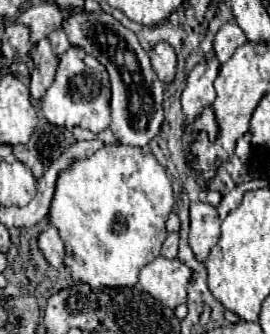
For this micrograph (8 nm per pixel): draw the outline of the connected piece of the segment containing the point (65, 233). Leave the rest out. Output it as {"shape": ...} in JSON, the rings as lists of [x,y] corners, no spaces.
{"shape":[[[116,143],[104,145],[102,151],[96,151],[96,157],[72,163],[72,167],[60,175],[50,207],[50,221],[66,241],[64,263],[72,271],[74,281],[88,283],[90,287],[132,287],[138,283],[142,267],[160,255],[160,247],[168,237],[166,219],[172,209],[172,181],[166,169],[154,161],[152,153],[144,155],[140,147]]]}

